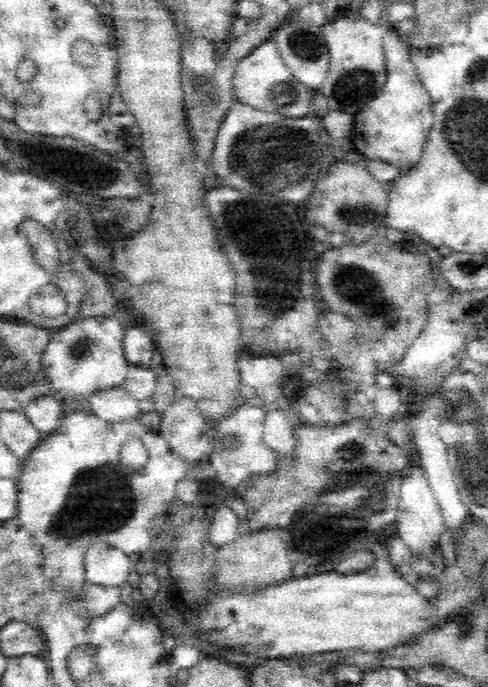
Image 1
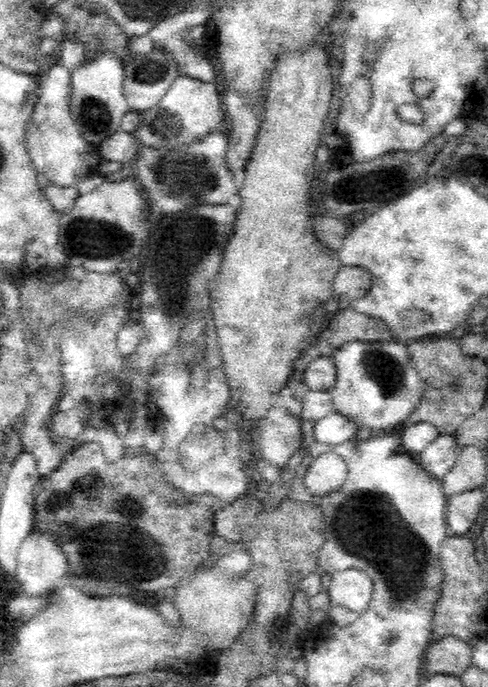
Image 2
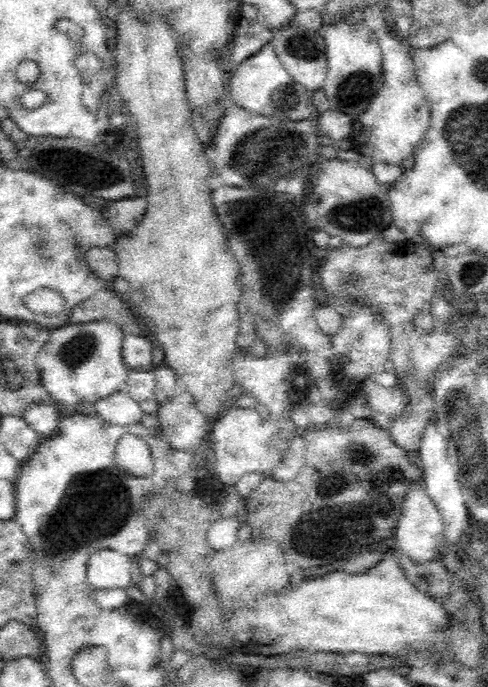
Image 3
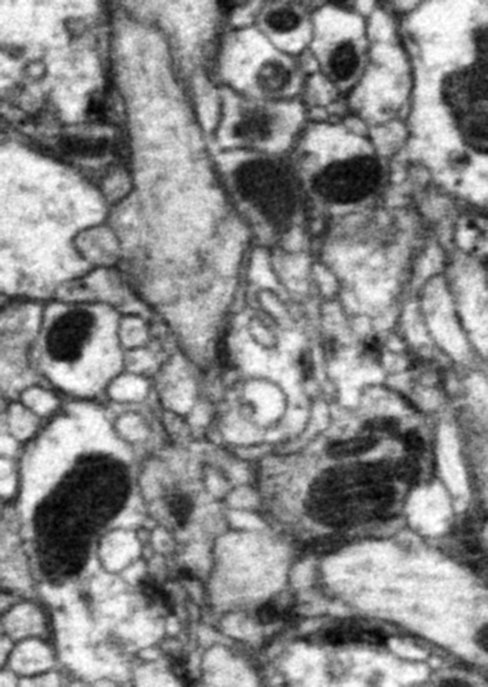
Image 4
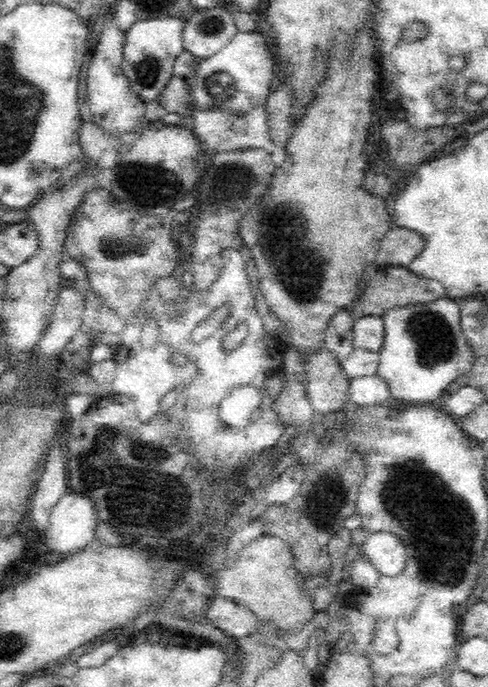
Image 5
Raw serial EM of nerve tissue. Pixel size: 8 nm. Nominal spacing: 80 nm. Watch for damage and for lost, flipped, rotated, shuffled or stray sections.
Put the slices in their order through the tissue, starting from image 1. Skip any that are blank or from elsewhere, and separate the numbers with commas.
1, 3, 2, 4, 5

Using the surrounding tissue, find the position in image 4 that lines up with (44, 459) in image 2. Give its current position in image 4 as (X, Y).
(417, 396)

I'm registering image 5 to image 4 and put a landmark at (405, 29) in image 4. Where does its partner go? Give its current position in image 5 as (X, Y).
(86, 36)

